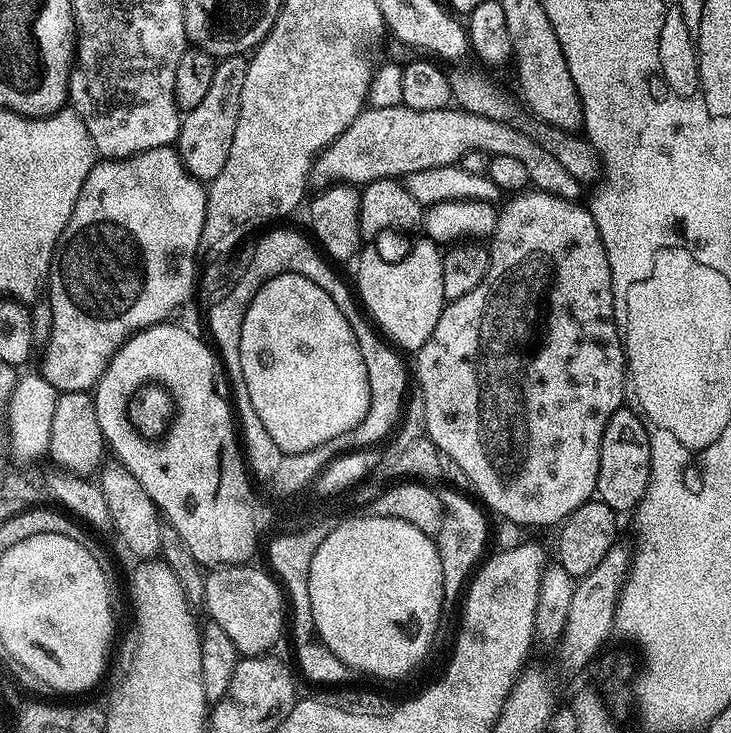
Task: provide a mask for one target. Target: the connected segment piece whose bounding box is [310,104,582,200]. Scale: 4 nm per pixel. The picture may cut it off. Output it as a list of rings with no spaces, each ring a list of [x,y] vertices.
[[[399,104],[385,108],[365,107],[358,118],[354,118],[354,122],[350,122],[333,143],[313,159],[310,180],[320,190],[334,184],[363,186],[375,180],[403,178],[414,170],[454,164],[472,151],[486,152],[490,157],[506,154],[522,162],[533,189],[567,200],[576,200],[582,190],[582,184],[571,177],[549,151],[542,150],[521,131],[502,122],[464,112],[457,106],[442,110],[410,110]]]

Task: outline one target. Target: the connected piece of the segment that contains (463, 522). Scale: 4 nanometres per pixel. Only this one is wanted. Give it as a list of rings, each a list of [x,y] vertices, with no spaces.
[[[438,487],[442,524],[434,530],[434,538],[432,541],[436,544],[438,558],[442,562],[444,607],[448,610],[451,610],[455,604],[457,607],[461,603],[462,593],[465,591],[474,569],[481,563],[482,557],[485,555],[484,547],[487,546],[488,540],[490,544],[488,520],[484,517],[485,509],[475,499],[472,499],[473,501],[468,499],[472,498],[469,498],[463,492],[453,490],[451,487]]]

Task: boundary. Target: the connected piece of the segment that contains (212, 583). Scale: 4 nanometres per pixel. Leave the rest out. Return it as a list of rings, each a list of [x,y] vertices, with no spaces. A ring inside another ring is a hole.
[[[252,567],[218,568],[209,571],[204,578],[202,604],[204,608],[208,607],[207,619],[226,630],[241,657],[271,653],[280,631],[286,628],[286,596],[281,585],[267,571],[264,573],[262,569]]]

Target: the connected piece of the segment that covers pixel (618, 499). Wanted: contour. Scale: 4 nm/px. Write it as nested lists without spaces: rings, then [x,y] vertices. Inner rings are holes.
[[[620,407],[610,418],[610,422],[606,422],[598,458],[596,496],[618,514],[635,510],[650,482],[650,438],[643,419],[629,408]]]

